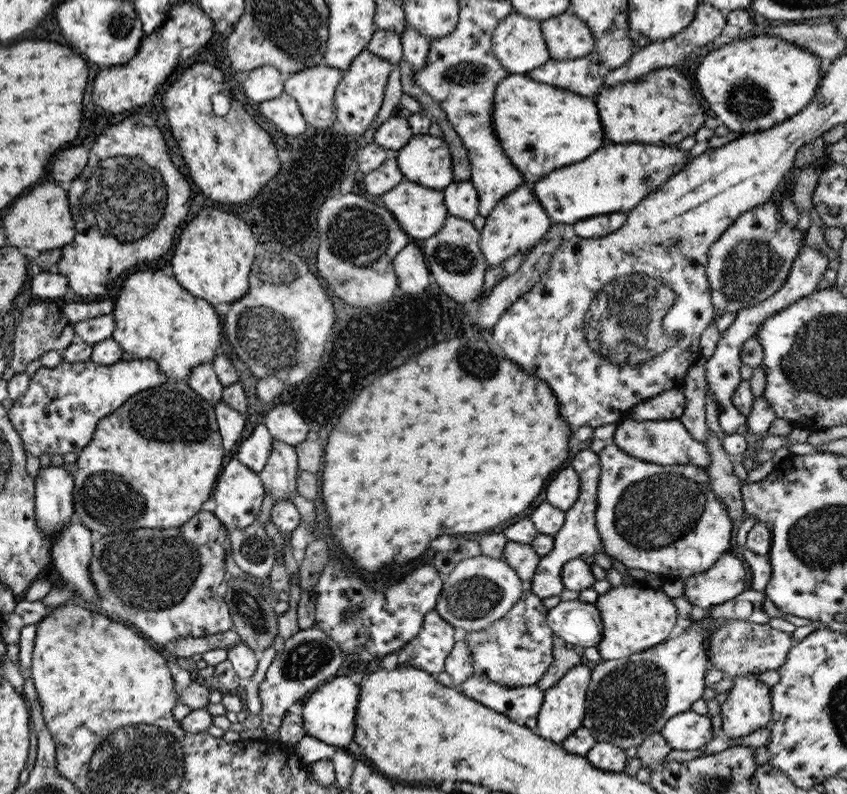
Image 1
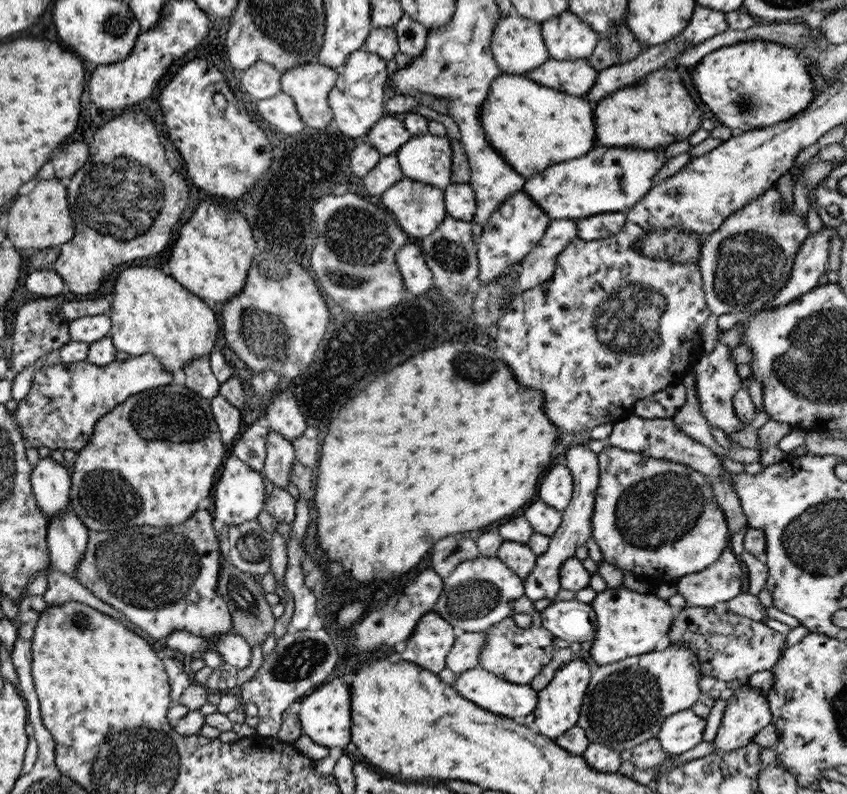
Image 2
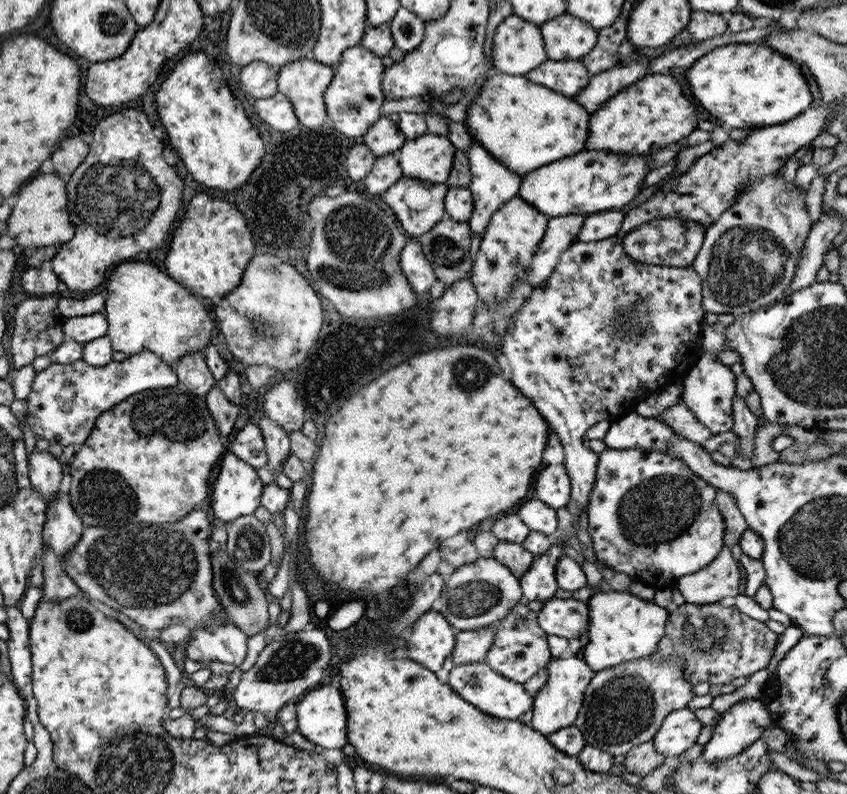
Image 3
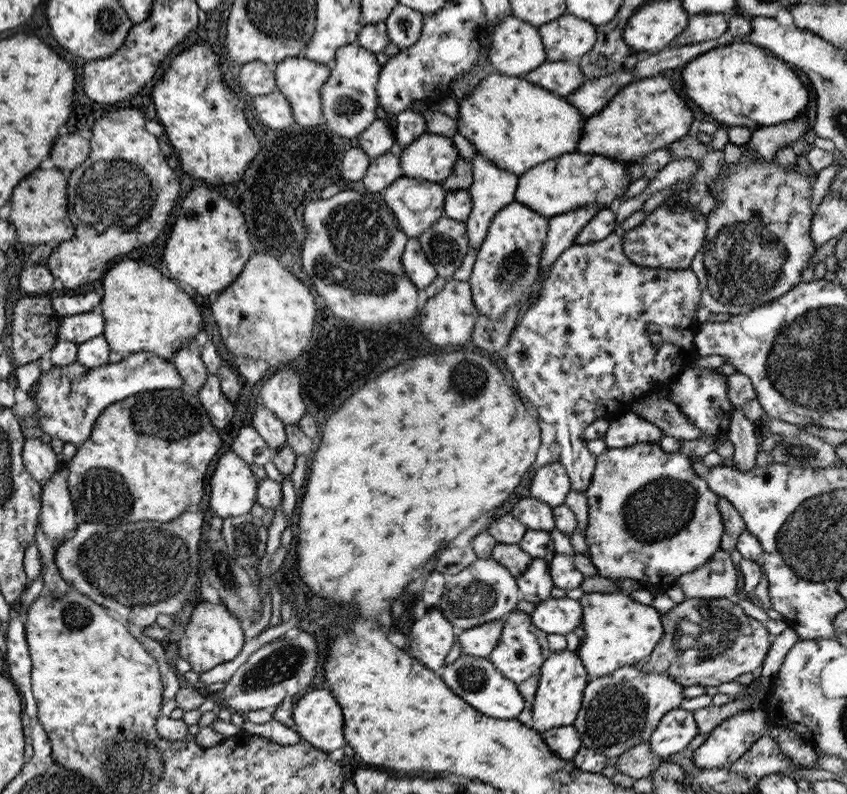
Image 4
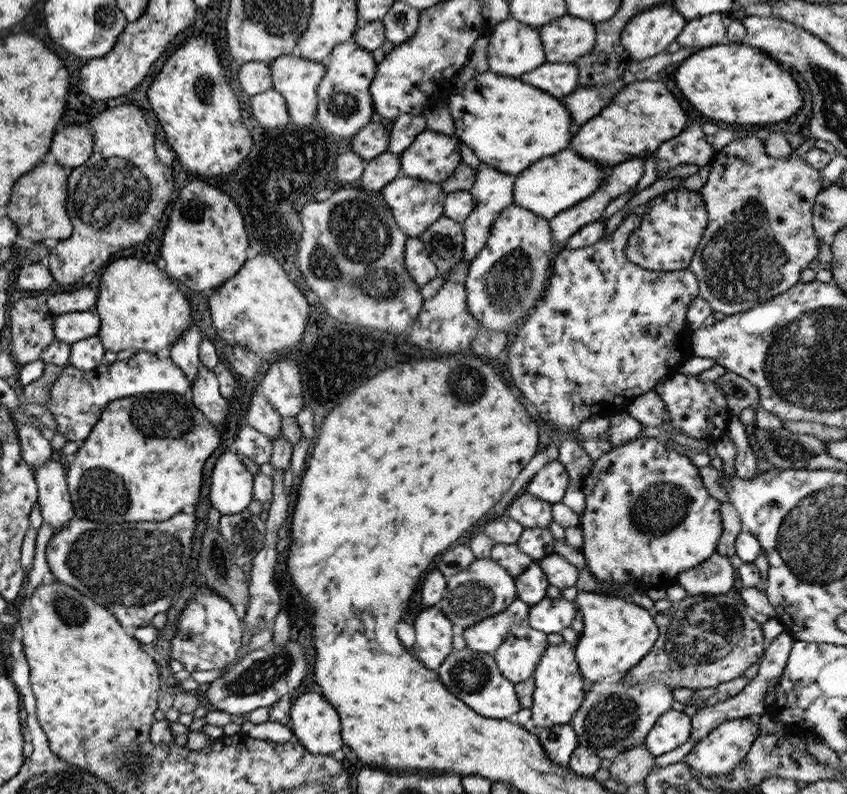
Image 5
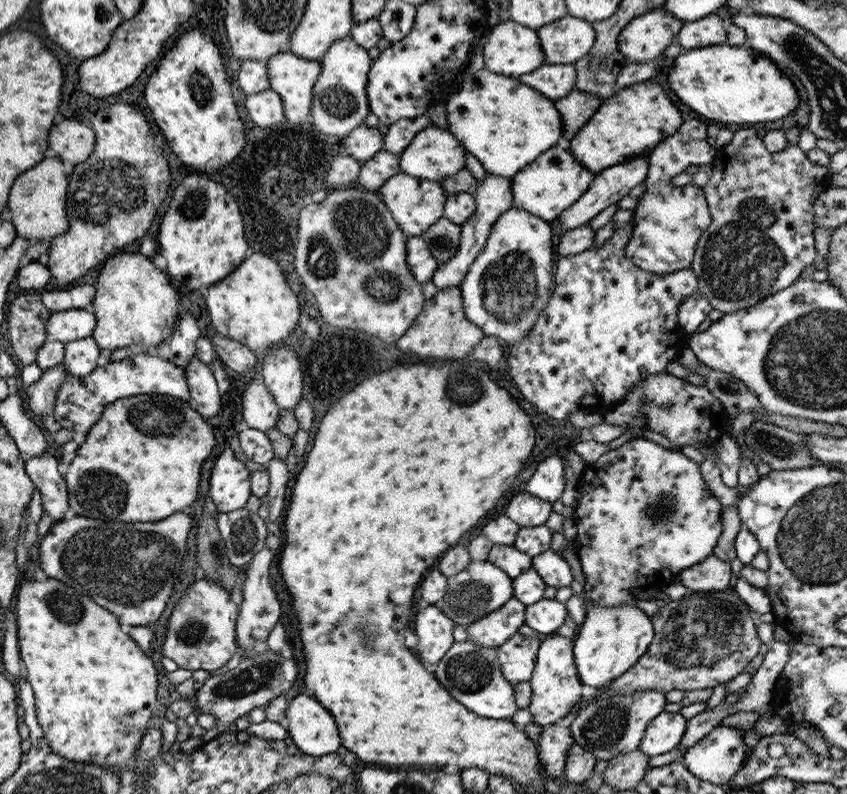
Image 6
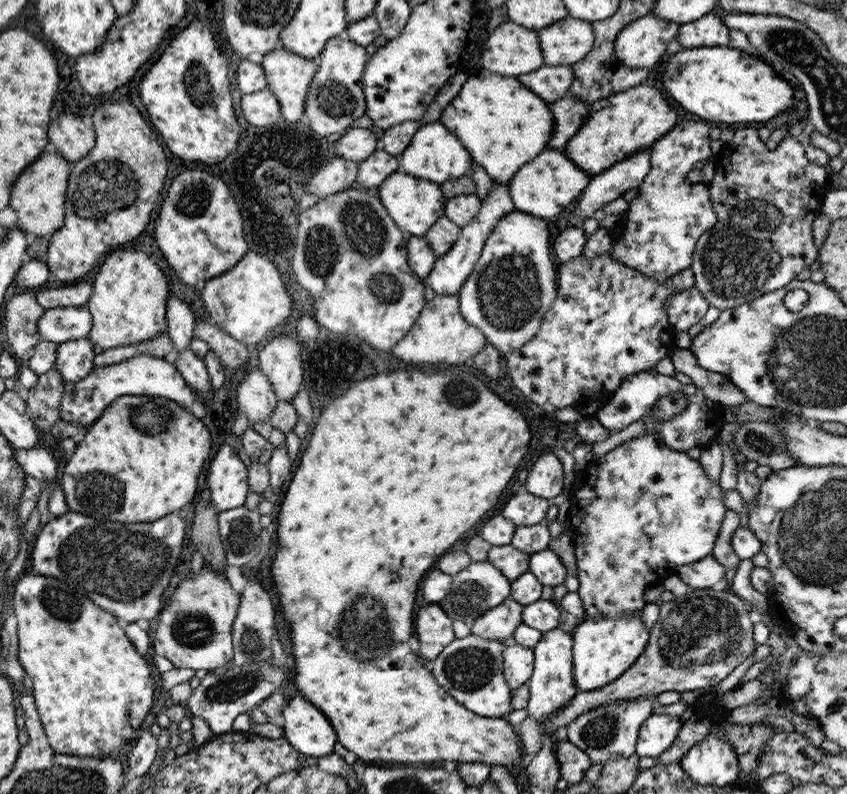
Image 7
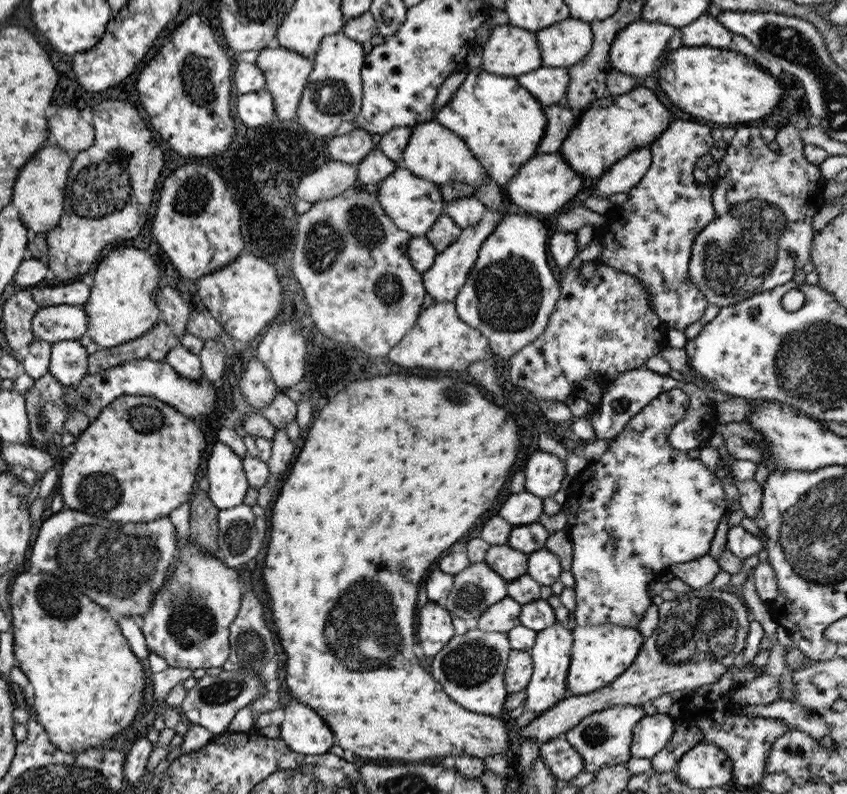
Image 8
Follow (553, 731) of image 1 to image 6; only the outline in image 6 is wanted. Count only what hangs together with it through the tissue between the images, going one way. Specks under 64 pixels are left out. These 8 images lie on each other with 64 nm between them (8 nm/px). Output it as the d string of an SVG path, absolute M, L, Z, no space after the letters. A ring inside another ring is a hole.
M545 635L537 652L537 661L534 665L532 677L529 679L532 688L532 698L529 705L534 723L541 727L549 727L564 719L580 704L584 686L578 677L578 670L573 657L573 640L559 635Z

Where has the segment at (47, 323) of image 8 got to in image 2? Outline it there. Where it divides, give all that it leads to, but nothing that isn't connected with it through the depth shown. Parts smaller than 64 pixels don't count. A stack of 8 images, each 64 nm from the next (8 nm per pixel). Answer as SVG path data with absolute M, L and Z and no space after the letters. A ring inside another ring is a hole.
M108 314L75 318L69 324L70 340L89 345L102 340L102 338L109 337L112 328Z

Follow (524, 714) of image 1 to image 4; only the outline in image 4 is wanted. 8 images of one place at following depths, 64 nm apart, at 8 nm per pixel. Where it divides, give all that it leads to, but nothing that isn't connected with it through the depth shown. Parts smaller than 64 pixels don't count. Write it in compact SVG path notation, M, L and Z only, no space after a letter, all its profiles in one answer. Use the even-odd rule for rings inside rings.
M461 653L452 664L444 666L443 680L452 692L460 696L460 699L485 716L499 720L512 720L517 719L527 708L518 686L512 683L512 680L502 676L488 657L482 658Z

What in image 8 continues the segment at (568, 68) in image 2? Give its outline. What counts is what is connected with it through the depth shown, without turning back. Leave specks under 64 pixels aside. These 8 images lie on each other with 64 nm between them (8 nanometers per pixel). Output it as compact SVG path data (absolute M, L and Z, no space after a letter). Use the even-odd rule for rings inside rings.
M540 67L516 79L543 107L563 101L569 85L567 68Z

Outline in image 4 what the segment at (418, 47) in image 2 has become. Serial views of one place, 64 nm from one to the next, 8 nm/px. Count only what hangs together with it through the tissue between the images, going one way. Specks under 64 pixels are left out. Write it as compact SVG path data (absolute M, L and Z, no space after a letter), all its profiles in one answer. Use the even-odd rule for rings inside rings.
M398 3L385 22L388 38L400 49L411 47L418 40L422 28L422 14Z

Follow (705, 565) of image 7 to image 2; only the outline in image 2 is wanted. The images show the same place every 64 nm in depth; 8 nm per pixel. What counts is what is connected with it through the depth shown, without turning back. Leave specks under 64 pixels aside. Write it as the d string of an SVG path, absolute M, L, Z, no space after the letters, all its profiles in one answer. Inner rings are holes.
M730 545L723 550L716 562L700 572L693 572L680 578L677 582L677 593L681 594L688 605L695 607L713 607L718 602L732 600L742 593L742 566L732 552Z

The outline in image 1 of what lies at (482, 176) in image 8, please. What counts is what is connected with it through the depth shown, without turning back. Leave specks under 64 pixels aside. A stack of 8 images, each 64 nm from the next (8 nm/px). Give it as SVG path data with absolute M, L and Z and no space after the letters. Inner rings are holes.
M414 135L395 155L409 181L438 191L454 182L451 150L442 137Z

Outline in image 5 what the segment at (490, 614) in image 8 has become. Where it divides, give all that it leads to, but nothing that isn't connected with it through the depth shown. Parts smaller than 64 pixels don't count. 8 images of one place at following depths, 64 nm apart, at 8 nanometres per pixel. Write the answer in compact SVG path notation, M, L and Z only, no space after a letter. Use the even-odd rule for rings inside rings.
M514 599L506 610L465 629L463 636L466 647L476 652L494 653L511 628L527 618L529 610L528 603Z

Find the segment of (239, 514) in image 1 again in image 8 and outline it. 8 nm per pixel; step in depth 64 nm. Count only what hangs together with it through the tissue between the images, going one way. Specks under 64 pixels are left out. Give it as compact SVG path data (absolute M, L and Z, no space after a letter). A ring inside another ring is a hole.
M216 441L206 462L209 499L220 511L242 504L249 482L240 456L230 446Z

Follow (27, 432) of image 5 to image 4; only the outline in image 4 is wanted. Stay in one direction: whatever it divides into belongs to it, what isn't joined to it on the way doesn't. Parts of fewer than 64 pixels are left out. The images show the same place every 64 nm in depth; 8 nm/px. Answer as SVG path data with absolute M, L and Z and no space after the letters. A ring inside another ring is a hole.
M44 436L37 438L25 437L22 451L24 466L28 474L42 484L46 479L52 478L56 470L60 470L56 453Z

